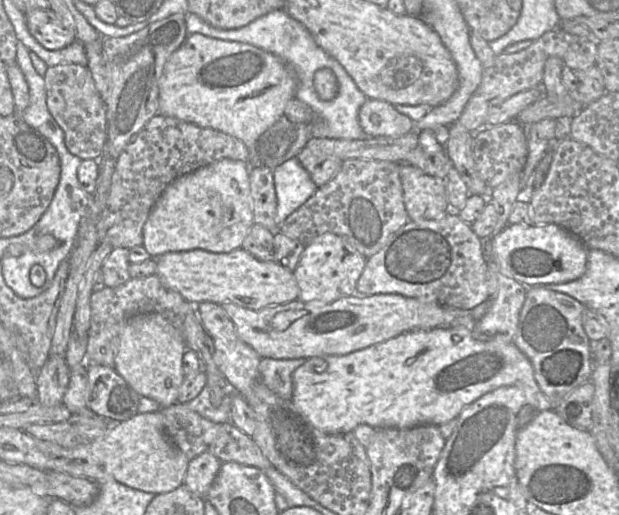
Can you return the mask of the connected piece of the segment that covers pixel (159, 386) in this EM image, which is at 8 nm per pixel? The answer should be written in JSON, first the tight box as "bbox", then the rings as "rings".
{"bbox":[113,313,187,408],"rings":[[[156,313],[129,318],[120,334],[113,369],[141,396],[156,401],[161,408],[177,402],[185,380],[182,359],[187,350],[182,333],[166,318]]]}

